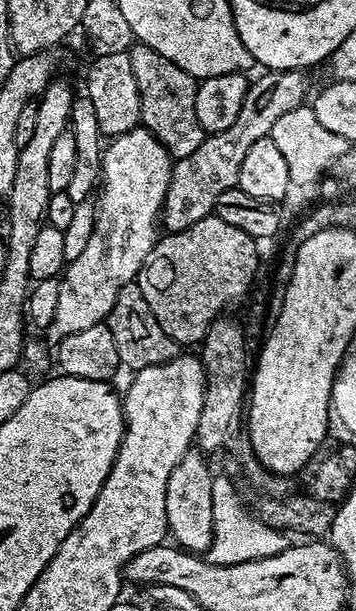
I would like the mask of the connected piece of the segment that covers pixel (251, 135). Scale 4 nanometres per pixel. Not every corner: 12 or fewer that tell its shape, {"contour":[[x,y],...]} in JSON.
{"contour":[[267,70],[240,117],[173,164],[167,232],[213,215],[276,120],[307,102],[301,70]]}

